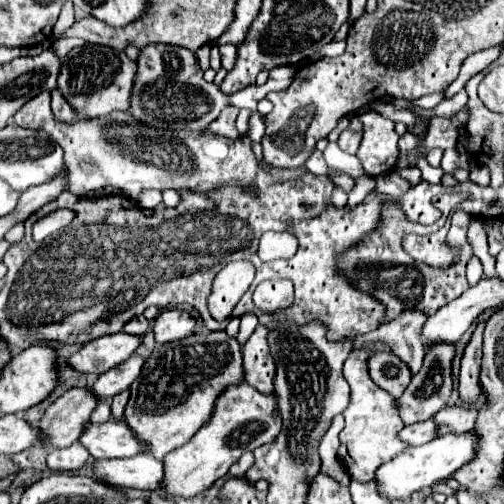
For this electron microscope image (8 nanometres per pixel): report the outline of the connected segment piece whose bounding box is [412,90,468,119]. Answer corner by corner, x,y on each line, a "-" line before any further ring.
460,90
458,94
454,94
452,98
444,99
438,106
425,110
421,108
413,108
412,111
420,117
431,119
436,116
444,116
444,118
454,118
468,102
468,94
466,90

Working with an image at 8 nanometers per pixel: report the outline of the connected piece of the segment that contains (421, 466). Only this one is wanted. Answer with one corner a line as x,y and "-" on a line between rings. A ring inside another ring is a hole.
468,430
464,434
444,434
434,438
428,444
422,446
410,446
402,454
398,454
394,460
382,464
376,470
376,482
380,488
380,494
386,498
408,498
412,492
432,486
434,482
442,482
448,476
452,476
458,468
472,462
478,450
478,434
474,430

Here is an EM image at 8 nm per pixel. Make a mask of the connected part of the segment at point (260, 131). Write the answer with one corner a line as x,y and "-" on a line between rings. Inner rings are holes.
254,112
249,120
248,137
251,141
260,142
265,132
265,124
259,117
259,112

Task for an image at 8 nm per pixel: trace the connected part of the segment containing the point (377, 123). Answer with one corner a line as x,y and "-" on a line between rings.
366,110
356,114
364,124
364,138
358,148
358,160
368,176
380,176
396,170
400,156
398,134
394,132
394,122
382,118
378,112

